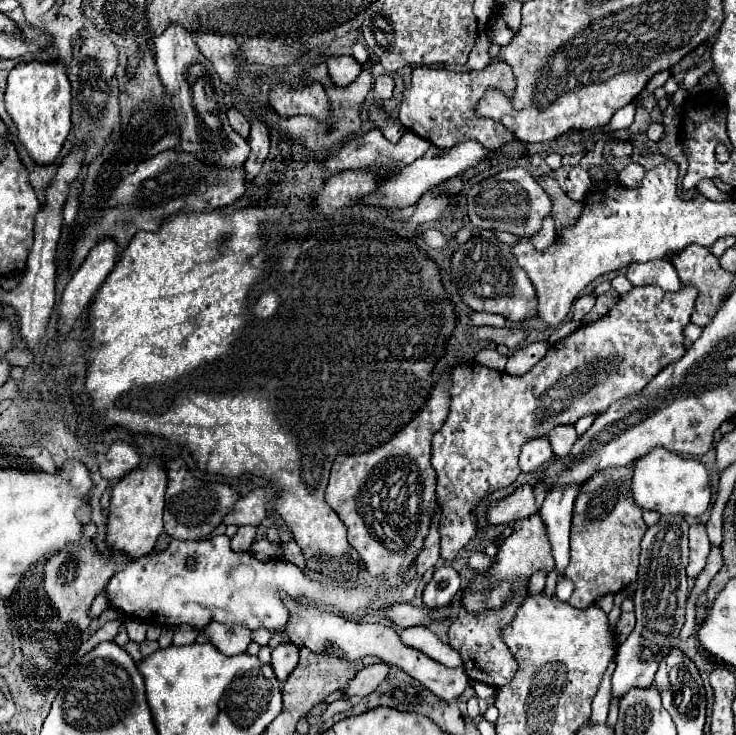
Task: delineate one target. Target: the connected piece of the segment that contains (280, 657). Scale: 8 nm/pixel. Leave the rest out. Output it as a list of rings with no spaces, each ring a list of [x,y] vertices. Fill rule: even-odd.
[[[280,643],[274,651],[272,651],[272,667],[274,673],[278,677],[280,683],[284,683],[290,675],[290,671],[296,669],[298,663],[298,647],[294,643]]]

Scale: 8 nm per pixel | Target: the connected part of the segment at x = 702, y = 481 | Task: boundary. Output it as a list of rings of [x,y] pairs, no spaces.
[[[654,447],[648,455],[632,463],[632,495],[644,511],[658,511],[660,515],[702,515],[710,505],[710,477],[706,467],[696,459],[674,455],[662,447]]]

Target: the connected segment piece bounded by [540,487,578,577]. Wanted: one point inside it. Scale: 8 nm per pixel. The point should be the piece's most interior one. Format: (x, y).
(556, 512)

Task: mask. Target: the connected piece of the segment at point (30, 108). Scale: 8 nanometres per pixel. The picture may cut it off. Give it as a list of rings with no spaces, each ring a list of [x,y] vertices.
[[[20,63],[8,75],[4,103],[16,125],[18,141],[36,165],[52,165],[70,133],[70,81],[60,63]]]

